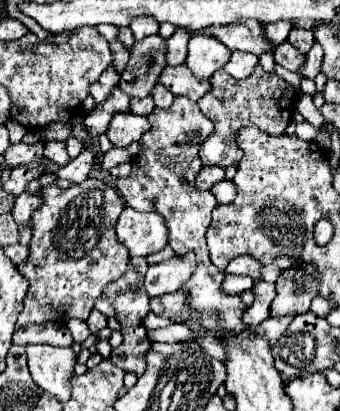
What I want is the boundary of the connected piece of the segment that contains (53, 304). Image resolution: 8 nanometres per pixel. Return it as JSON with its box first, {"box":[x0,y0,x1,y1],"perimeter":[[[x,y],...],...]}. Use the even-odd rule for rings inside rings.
{"box":[18,179,130,327],"perimeter":[[[86,179],[84,183],[78,183],[78,185],[72,185],[70,189],[60,189],[58,185],[48,185],[48,187],[42,187],[42,195],[44,195],[44,205],[32,215],[32,241],[30,241],[30,255],[24,263],[18,265],[18,271],[28,279],[30,283],[30,289],[24,297],[24,309],[18,317],[18,327],[24,327],[24,325],[32,325],[32,323],[46,323],[46,321],[70,321],[70,319],[80,319],[80,321],[86,321],[90,311],[94,309],[94,301],[102,295],[102,289],[110,283],[110,281],[116,281],[128,267],[128,261],[130,261],[130,255],[128,255],[128,249],[116,239],[116,233],[114,233],[114,225],[124,209],[124,203],[122,203],[122,197],[118,195],[116,189],[112,189],[110,185],[106,185],[104,181],[98,181],[98,179]]]}

